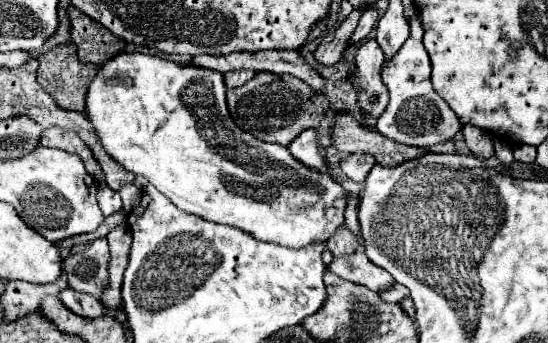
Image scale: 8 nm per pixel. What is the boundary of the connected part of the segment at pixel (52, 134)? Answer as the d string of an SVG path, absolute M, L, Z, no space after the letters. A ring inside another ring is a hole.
M48 127L48 129L44 129L44 133L40 135L40 145L44 145L44 147L60 147L60 149L64 149L64 151L76 153L78 157L82 157L82 161L84 161L84 165L86 165L86 171L88 171L100 185L104 185L104 173L102 173L100 165L92 159L90 149L80 141L80 137L78 137L78 135L72 135L72 131L62 129L62 127Z

